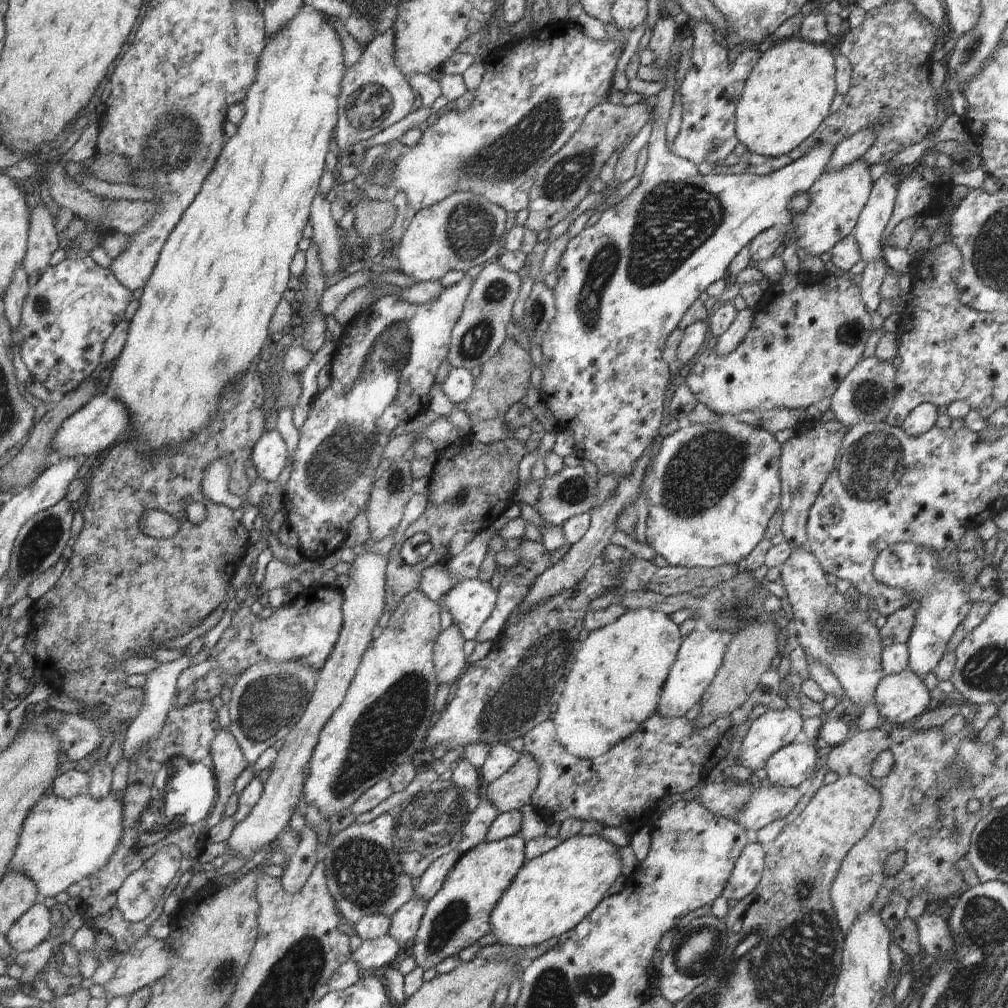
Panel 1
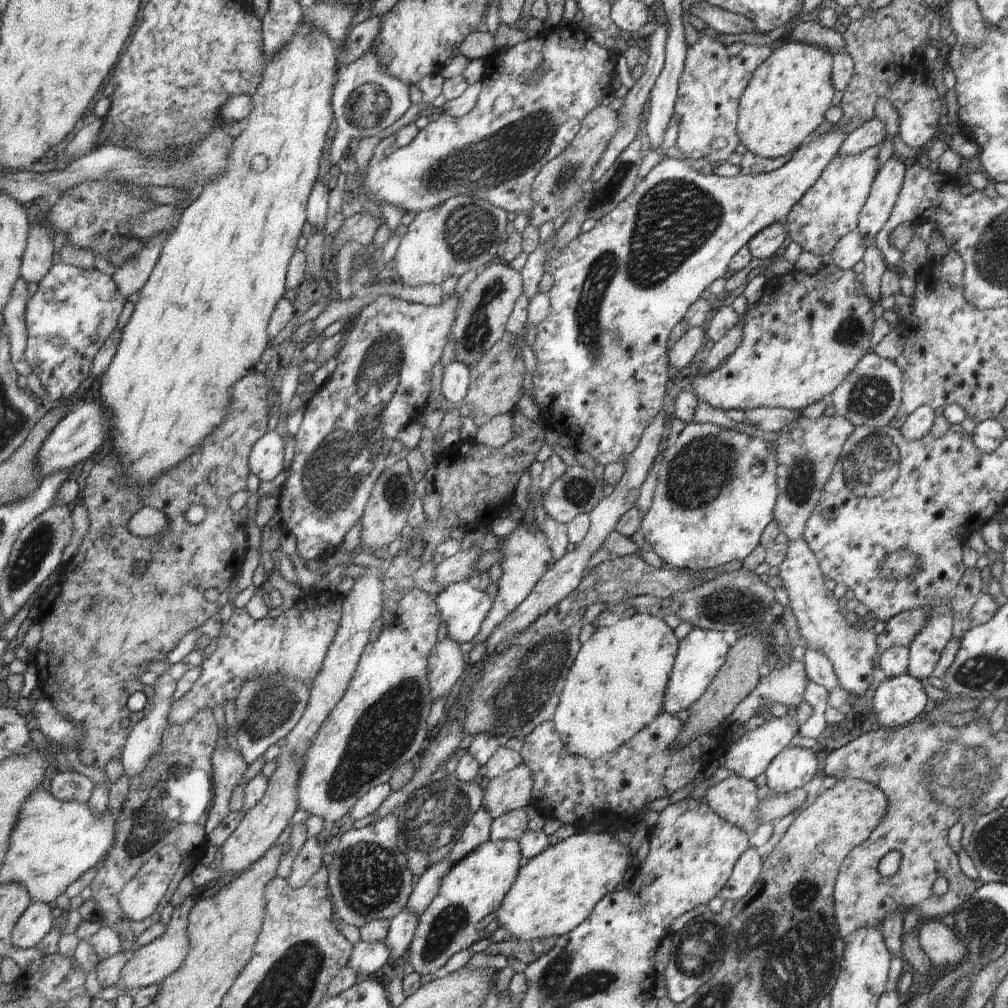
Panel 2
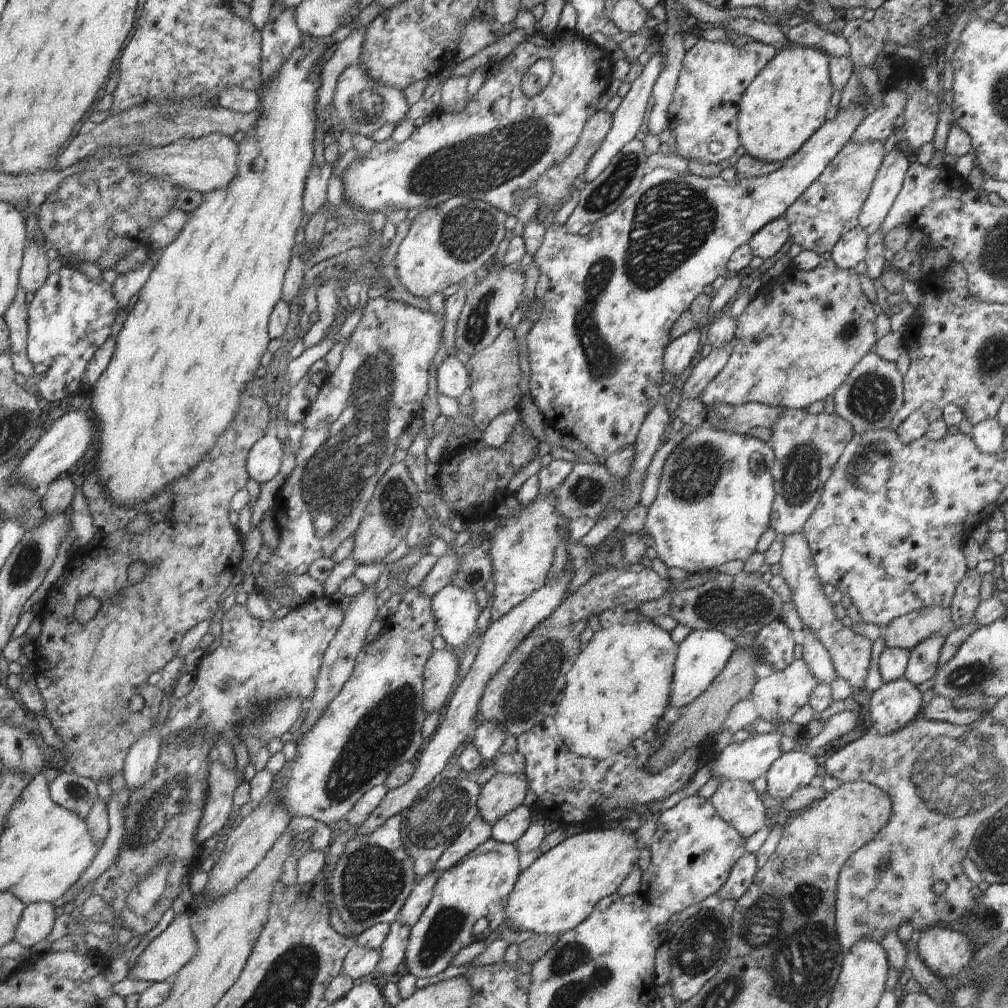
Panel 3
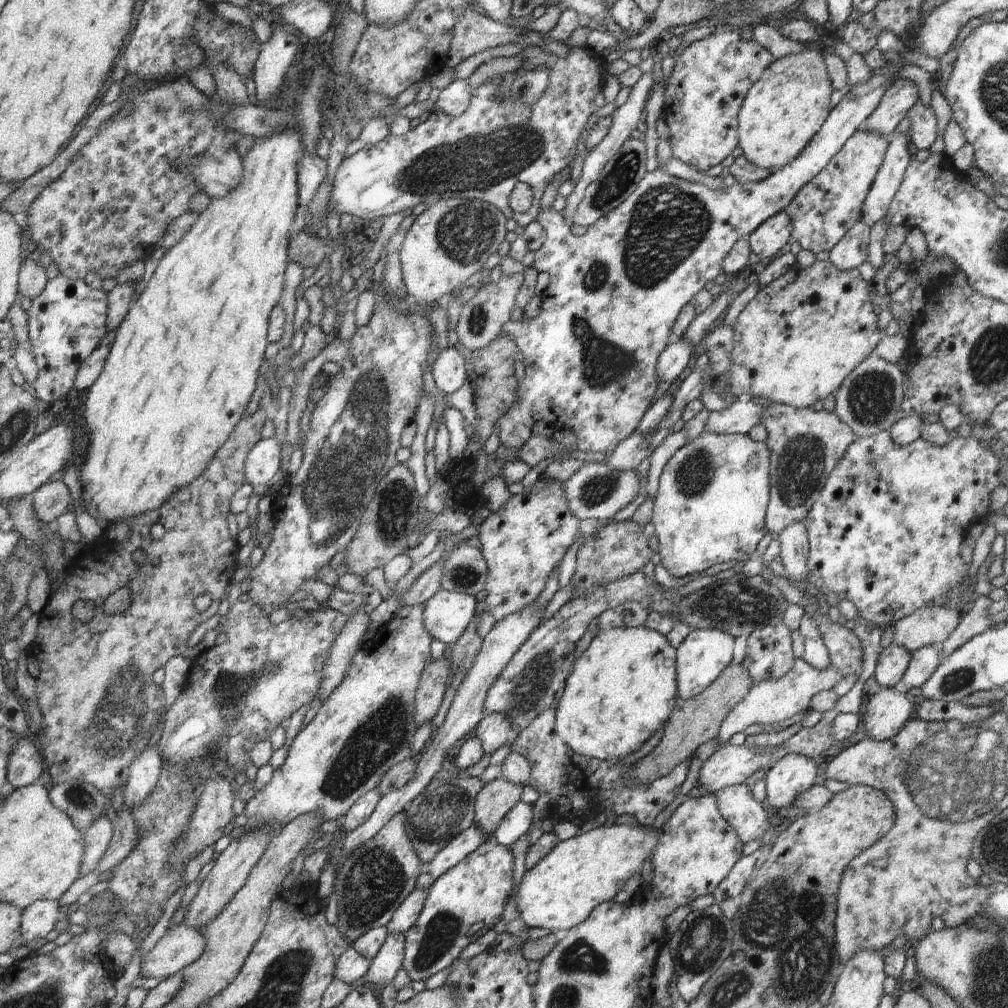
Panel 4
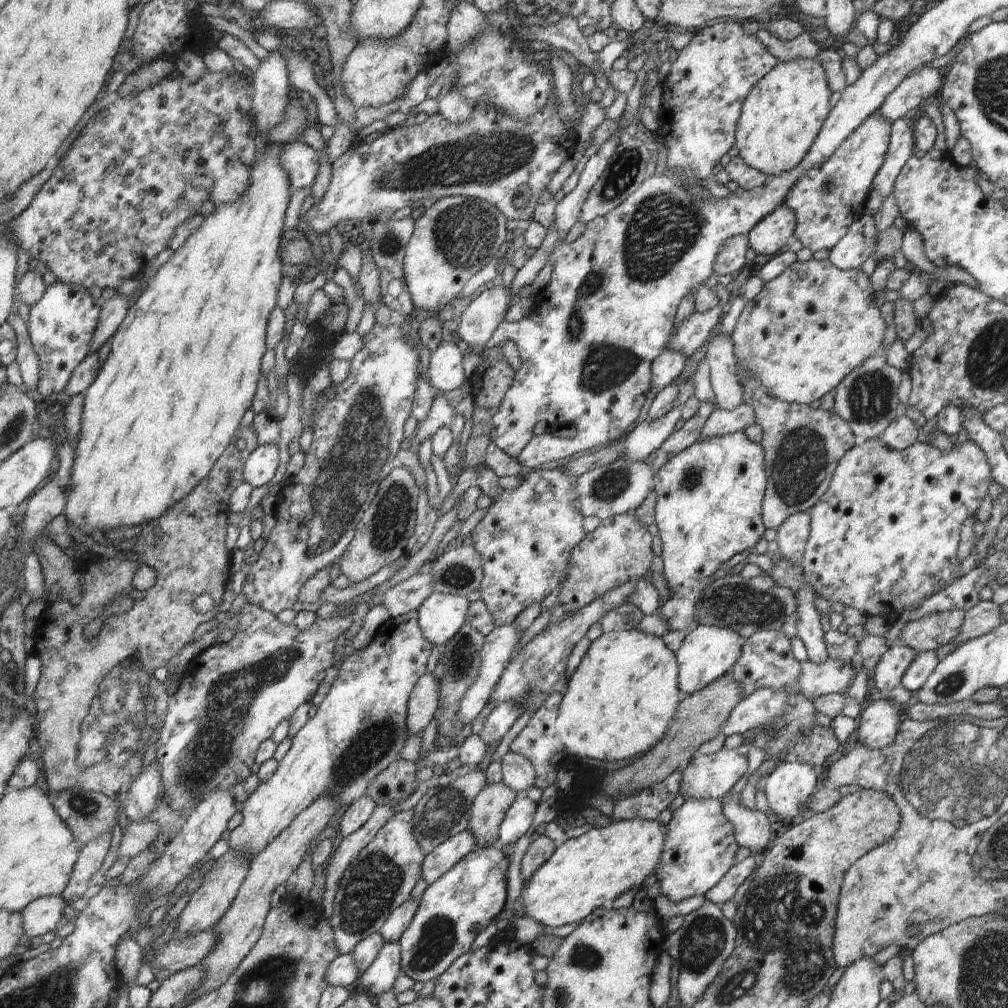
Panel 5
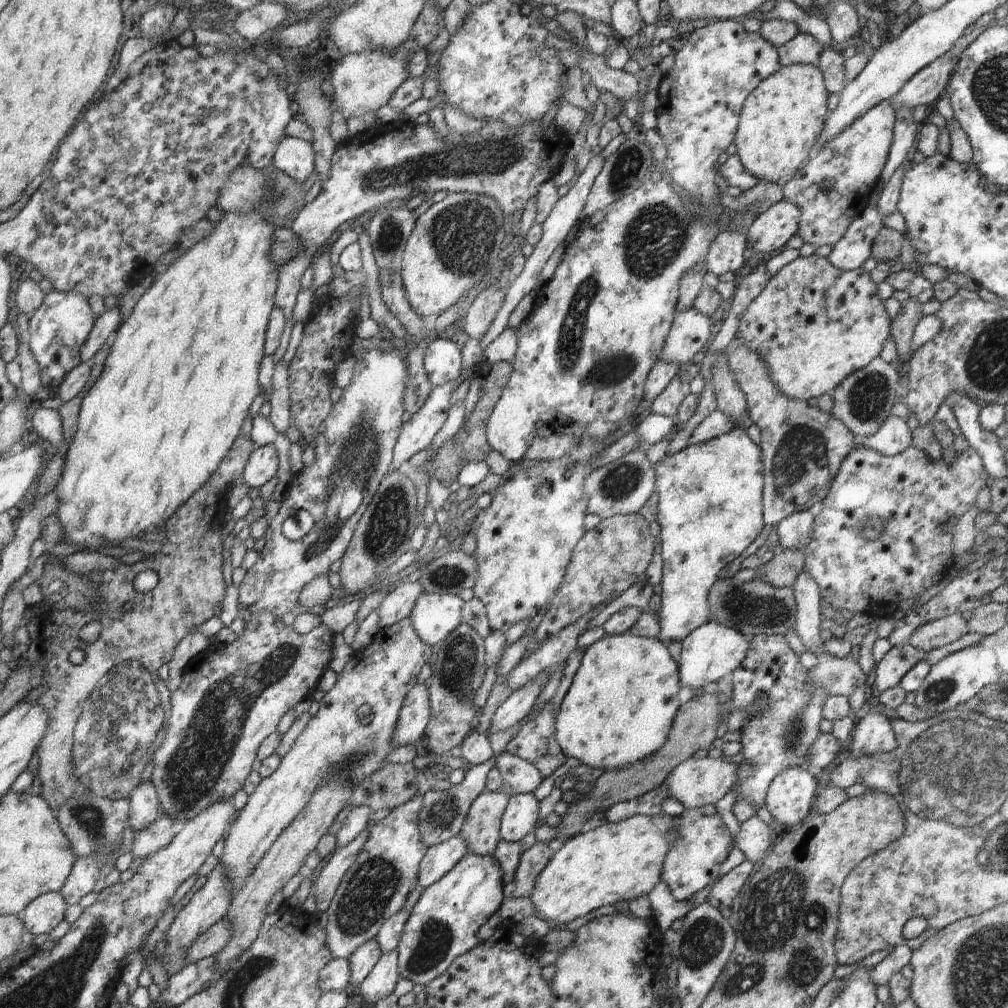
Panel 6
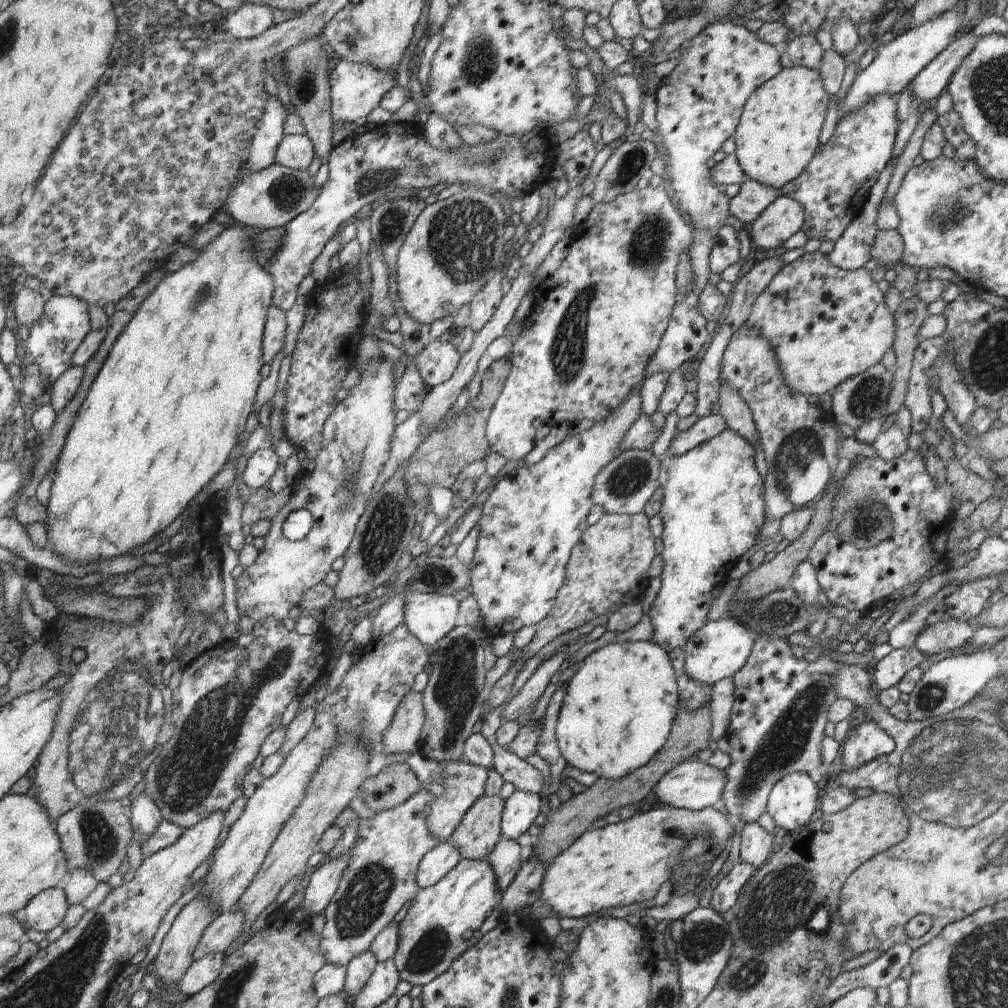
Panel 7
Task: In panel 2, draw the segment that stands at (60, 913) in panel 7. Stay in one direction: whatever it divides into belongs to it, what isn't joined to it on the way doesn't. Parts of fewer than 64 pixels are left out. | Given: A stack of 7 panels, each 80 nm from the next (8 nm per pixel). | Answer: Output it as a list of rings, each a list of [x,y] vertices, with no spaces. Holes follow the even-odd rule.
[[[31,901],[12,929],[8,942],[21,949],[32,949],[52,930],[54,923],[48,903]]]

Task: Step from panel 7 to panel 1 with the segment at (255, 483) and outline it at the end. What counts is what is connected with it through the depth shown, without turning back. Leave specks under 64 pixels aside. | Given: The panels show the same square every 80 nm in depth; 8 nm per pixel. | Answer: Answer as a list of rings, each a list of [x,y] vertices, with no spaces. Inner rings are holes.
[[[277,429],[266,431],[257,441],[251,454],[251,461],[260,479],[269,483],[276,480],[284,470],[289,452]]]

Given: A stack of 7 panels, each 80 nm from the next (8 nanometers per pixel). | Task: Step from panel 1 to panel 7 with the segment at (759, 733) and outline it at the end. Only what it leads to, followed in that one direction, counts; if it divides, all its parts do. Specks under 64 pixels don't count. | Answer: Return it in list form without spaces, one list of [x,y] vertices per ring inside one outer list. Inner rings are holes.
[[[691,759],[682,762],[654,786],[652,795],[656,796],[659,805],[675,807],[676,809],[687,809],[692,811],[700,811],[704,808],[719,806],[722,802],[722,792],[726,786],[728,778],[724,774],[724,770],[714,768],[708,762],[699,762]]]

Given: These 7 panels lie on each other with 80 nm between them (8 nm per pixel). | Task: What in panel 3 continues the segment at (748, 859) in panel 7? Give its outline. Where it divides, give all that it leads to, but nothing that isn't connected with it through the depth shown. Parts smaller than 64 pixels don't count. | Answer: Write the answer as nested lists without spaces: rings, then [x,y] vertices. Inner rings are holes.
[[[736,780],[721,782],[709,799],[716,812],[745,839],[772,822],[752,783]]]

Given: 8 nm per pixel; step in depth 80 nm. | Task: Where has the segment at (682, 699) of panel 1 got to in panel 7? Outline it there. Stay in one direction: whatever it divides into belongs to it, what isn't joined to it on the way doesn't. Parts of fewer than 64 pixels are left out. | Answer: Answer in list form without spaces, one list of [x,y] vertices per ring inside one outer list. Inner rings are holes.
[[[726,615],[716,622],[708,621],[684,644],[684,673],[700,685],[714,686],[720,680],[733,678],[748,661],[756,637],[757,631],[748,630],[738,620]]]

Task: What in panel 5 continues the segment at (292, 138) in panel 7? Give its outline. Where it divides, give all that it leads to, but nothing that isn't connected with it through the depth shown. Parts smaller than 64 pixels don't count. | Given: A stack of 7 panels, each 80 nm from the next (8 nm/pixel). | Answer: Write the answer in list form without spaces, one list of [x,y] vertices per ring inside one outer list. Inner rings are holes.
[[[303,141],[282,143],[280,164],[289,176],[292,189],[311,186],[319,171],[319,154]]]

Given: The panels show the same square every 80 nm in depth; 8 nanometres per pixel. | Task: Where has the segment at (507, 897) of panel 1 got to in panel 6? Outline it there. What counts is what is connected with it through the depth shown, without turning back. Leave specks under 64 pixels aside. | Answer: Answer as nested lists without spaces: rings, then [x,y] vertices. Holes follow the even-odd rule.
[[[663,810],[658,814],[632,815],[628,820],[607,823],[594,830],[577,834],[554,852],[546,868],[538,875],[533,891],[530,893],[536,916],[552,920],[558,924],[567,924],[588,912],[606,904],[630,902],[640,896],[646,896],[661,881],[662,867],[671,849],[672,843],[679,837],[680,815],[673,817]]]

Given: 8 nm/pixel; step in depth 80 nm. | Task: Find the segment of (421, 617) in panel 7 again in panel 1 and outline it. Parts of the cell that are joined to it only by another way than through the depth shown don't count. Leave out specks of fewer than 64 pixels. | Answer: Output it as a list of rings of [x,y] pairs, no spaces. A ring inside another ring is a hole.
[[[479,578],[464,579],[456,583],[449,593],[446,593],[440,600],[441,606],[444,606],[452,614],[453,624],[460,629],[464,640],[475,640],[478,631],[484,621],[492,614],[497,599],[497,592],[494,591],[490,582],[482,582]]]

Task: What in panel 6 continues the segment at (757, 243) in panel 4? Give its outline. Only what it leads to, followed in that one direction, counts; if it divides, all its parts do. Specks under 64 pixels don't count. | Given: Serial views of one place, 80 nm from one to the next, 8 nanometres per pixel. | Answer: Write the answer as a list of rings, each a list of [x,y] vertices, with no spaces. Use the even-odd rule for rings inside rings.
[[[786,199],[779,200],[766,212],[754,217],[747,236],[748,246],[760,252],[780,250],[797,234],[801,219],[800,209]]]

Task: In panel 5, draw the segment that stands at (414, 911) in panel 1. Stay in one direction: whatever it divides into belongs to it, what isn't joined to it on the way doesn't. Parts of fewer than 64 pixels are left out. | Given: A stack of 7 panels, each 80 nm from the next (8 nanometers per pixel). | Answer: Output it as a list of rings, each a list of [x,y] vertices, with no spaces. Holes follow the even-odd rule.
[[[399,941],[384,943],[380,954],[370,968],[358,978],[359,989],[372,997],[393,990],[394,981],[401,973],[401,946]]]

